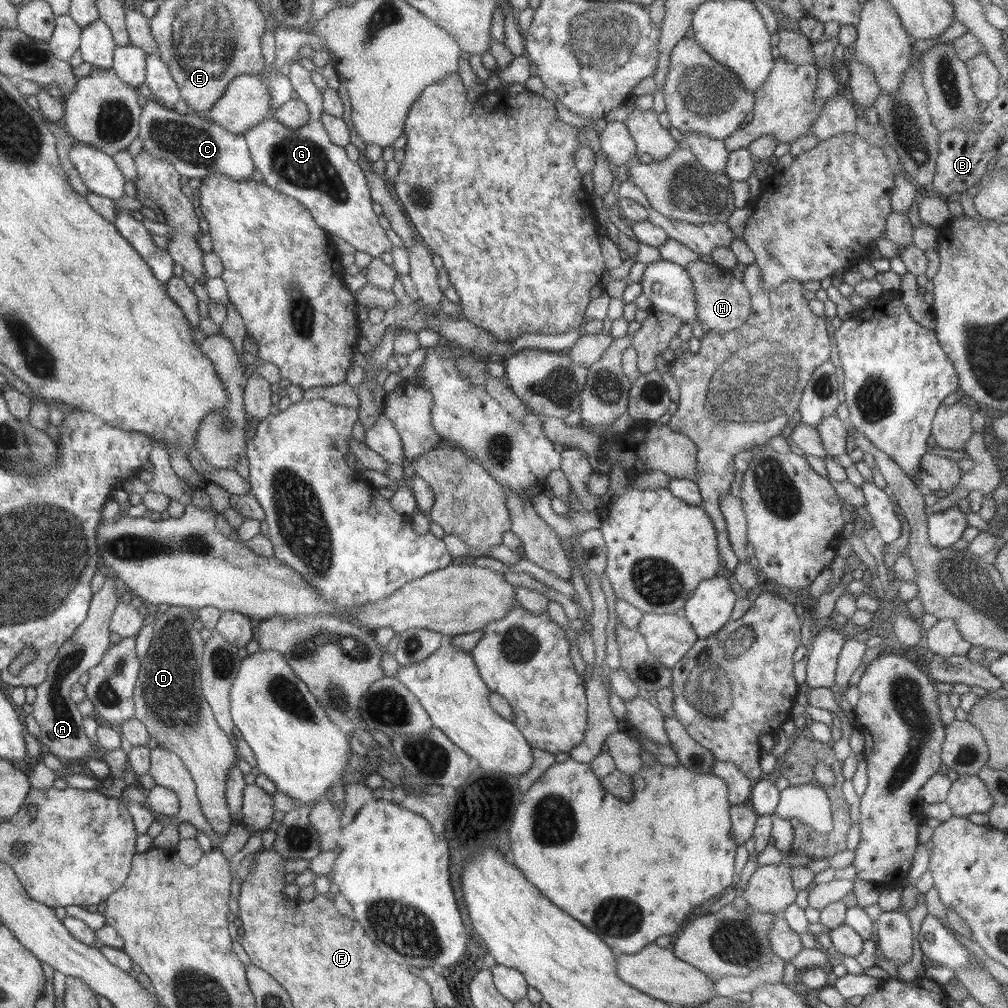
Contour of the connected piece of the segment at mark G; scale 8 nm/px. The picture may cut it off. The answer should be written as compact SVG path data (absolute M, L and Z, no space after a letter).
M292 61L287 78L307 105L308 122L298 129L288 129L269 115L245 132L254 166L262 173L263 182L300 201L329 236L336 234L357 251L367 252L373 258L390 252L393 245L373 210L374 200L363 170L358 162L348 159L344 147L332 144L321 121L322 91L316 88L310 72L298 61Z

